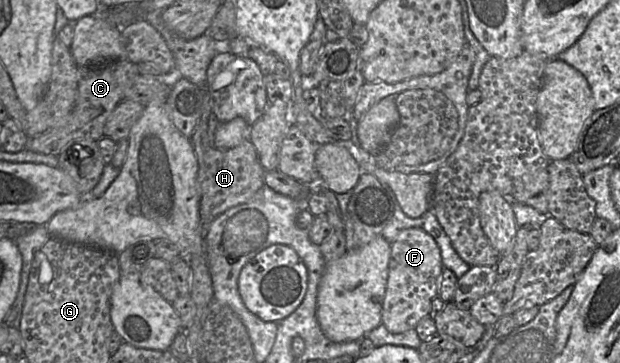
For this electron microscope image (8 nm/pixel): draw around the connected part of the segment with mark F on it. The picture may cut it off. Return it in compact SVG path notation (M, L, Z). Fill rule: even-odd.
M418 227L403 229L391 244L388 279L382 304L382 323L394 334L415 329L418 322L427 316L432 300L438 295L438 286L443 270L441 252L434 238Z

